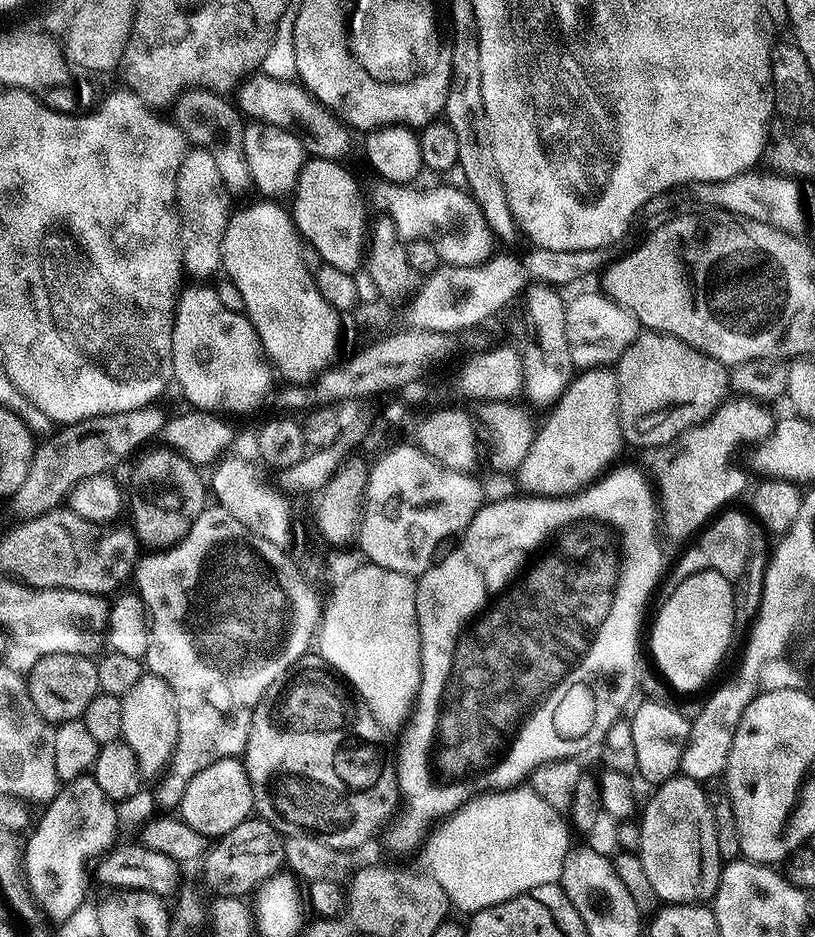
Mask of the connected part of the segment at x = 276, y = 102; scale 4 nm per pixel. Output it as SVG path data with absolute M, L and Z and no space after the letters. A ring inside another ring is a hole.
M253 74L240 85L234 100L249 121L285 128L300 137L304 141L304 150L309 157L340 162L352 148L353 133L349 125L299 82L279 81L278 78Z

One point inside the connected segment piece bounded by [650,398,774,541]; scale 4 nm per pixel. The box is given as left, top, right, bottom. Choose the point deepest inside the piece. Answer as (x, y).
(693, 476)

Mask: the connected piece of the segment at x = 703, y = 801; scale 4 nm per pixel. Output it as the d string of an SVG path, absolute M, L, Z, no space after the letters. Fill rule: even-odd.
M677 774L670 777L666 783L659 785L655 789L656 792L648 800L648 805L643 805L642 815L639 817L638 823L640 826L640 851L638 853L642 866L646 870L646 874L650 878L651 884L654 885L654 894L658 894L658 898L665 905L672 904L695 904L699 905L701 902L711 901L712 897L716 894L716 887L720 881L720 869L722 861L718 854L718 838L714 830L714 818L712 817L712 808L708 805L708 792L705 785L701 781L693 780L692 777L683 774Z

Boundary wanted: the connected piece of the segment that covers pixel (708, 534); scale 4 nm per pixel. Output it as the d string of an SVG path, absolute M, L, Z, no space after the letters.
M723 511L717 515L686 547L678 562L669 569L661 585L657 587L657 595L664 598L674 594L674 590L696 573L718 572L732 582L732 589L740 592L740 580L744 580L744 572L748 572L748 560L752 560L752 552L760 548L763 552L768 548L766 534L759 523L747 513Z

